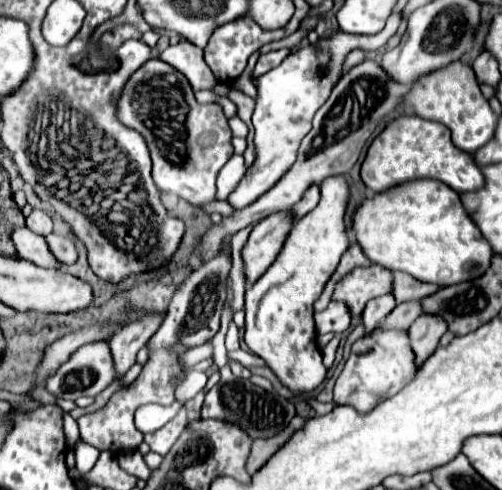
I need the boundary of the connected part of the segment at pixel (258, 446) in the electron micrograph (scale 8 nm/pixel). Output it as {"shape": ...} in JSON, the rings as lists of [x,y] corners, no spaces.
{"shape":[[[295,416],[277,436],[273,438],[261,438],[261,440],[253,440],[249,458],[247,458],[247,472],[253,474],[257,472],[257,468],[261,468],[261,464],[265,464],[265,460],[269,460],[269,456],[273,456],[273,452],[277,452],[277,448],[281,448],[295,430],[299,430],[305,424],[305,418]]]}

